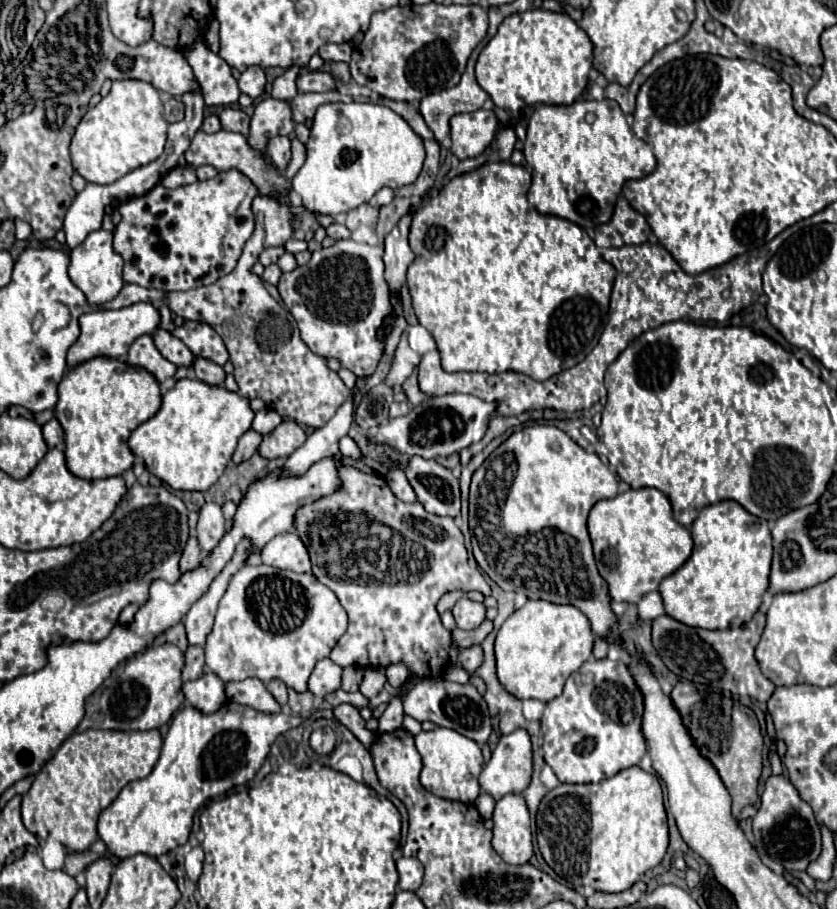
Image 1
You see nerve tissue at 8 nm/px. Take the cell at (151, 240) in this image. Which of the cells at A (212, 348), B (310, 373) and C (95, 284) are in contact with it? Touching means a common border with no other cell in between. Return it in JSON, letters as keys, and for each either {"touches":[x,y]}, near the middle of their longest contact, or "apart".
{"A":"apart","B":{"touches":[236,262]},"C":{"touches":[120,255]}}

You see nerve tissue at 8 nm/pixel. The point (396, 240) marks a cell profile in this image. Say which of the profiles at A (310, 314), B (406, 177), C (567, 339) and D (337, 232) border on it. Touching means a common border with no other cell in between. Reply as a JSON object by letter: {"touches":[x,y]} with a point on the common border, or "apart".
{"A":{"touches":[384,269]},"B":"apart","C":{"touches":[410,247]},"D":"apart"}

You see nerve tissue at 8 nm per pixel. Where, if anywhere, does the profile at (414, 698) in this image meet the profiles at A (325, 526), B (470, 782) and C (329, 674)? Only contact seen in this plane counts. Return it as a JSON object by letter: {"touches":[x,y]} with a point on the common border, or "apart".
{"A":{"touches":[429,677]},"B":{"touches":[460,733]},"C":"apart"}

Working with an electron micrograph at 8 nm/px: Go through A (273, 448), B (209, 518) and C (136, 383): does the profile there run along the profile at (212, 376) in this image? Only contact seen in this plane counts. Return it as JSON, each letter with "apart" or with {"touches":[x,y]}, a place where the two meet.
{"A":"apart","B":"apart","C":"apart"}

